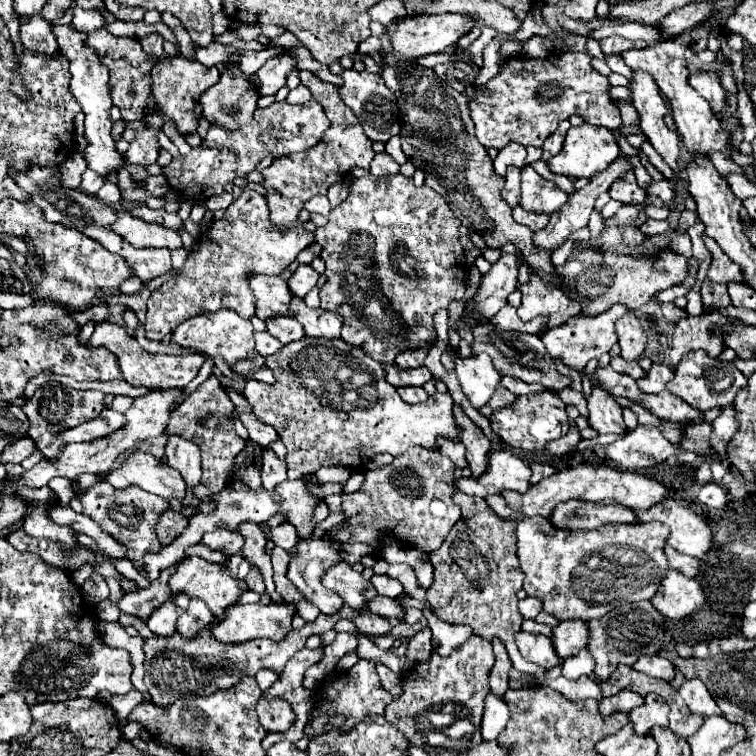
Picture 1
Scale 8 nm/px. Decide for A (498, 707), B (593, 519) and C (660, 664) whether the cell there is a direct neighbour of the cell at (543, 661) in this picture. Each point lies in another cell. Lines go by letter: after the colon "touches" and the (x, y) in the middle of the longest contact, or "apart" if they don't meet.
A: apart
B: apart
C: apart

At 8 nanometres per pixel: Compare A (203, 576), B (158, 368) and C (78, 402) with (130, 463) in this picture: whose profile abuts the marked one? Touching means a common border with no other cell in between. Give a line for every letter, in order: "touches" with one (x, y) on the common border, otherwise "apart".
A: apart
B: apart
C: apart

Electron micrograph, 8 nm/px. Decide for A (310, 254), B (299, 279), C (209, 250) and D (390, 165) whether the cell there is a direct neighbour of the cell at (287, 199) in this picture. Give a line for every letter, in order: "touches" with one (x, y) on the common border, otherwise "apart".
A: apart
B: apart
C: touches (273, 222)
D: touches (371, 161)

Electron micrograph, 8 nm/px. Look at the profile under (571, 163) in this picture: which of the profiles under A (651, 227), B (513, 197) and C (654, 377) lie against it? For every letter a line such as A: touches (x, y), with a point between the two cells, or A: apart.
A: apart
B: apart
C: apart

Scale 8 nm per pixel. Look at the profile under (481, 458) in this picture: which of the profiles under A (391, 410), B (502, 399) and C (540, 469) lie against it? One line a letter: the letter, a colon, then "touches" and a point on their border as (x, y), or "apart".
A: touches (454, 422)
B: apart
C: apart

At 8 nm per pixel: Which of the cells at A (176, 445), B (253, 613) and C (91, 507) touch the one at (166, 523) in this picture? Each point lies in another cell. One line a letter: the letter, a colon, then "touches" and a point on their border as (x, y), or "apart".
A: touches (174, 510)
B: apart
C: touches (156, 526)

